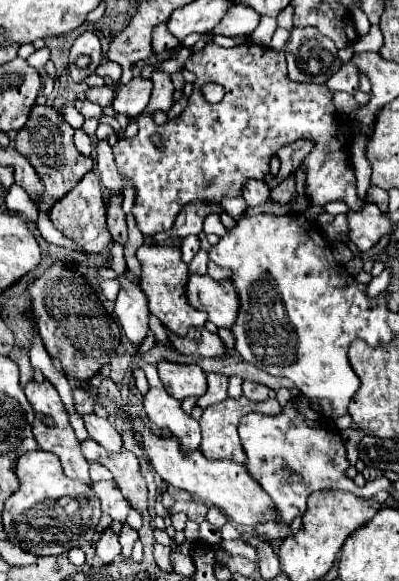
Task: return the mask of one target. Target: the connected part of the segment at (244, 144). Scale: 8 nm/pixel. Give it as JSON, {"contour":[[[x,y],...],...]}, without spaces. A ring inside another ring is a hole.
{"contour":[[[209,43],[201,53],[191,53],[185,61],[185,69],[197,75],[193,83],[193,93],[187,109],[165,125],[153,123],[153,117],[139,117],[139,135],[133,139],[119,139],[113,147],[113,155],[119,167],[119,173],[133,181],[137,189],[137,201],[133,207],[135,221],[143,235],[157,235],[161,231],[169,231],[179,215],[181,207],[189,201],[213,201],[219,203],[221,197],[237,197],[247,179],[263,179],[269,173],[269,159],[277,153],[277,149],[297,141],[307,139],[313,143],[313,151],[307,161],[301,165],[305,170],[305,195],[313,205],[325,205],[331,201],[345,201],[351,211],[361,211],[365,207],[365,199],[357,195],[355,189],[355,173],[351,169],[349,157],[349,139],[353,129],[347,123],[339,121],[335,111],[333,93],[325,89],[325,85],[305,83],[295,85],[287,77],[285,55],[277,53],[269,47],[261,47],[255,43],[245,43],[233,49],[219,47],[217,43]],[[207,83],[219,83],[225,89],[225,97],[219,103],[209,103],[201,89]],[[159,135],[163,145],[155,145],[151,137]]]}

